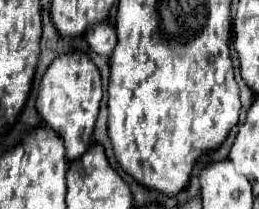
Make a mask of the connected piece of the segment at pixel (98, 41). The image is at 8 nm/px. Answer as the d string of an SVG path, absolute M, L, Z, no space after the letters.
M102 22L86 32L86 40L96 54L108 58L116 46L116 32L108 22Z

